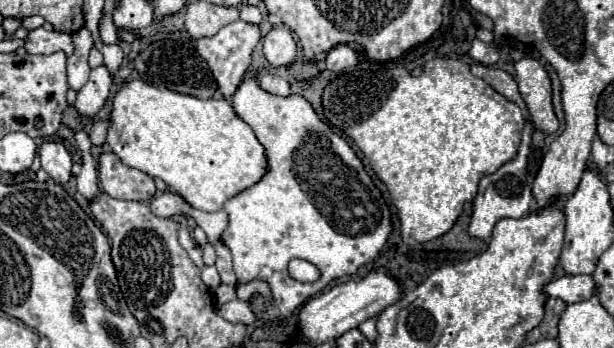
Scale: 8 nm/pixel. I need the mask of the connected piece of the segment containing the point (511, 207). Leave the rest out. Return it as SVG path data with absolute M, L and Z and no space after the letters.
M526 123L524 133L522 133L522 143L520 143L520 149L518 149L518 157L510 163L504 163L496 173L486 175L480 181L480 189L478 189L478 195L474 199L472 221L470 221L470 227L468 227L468 233L472 237L488 239L492 235L494 225L500 219L506 219L506 217L520 219L530 211L530 207L532 207L532 187L526 181L526 161L528 161L528 153L530 153L532 133L534 133L534 125Z

